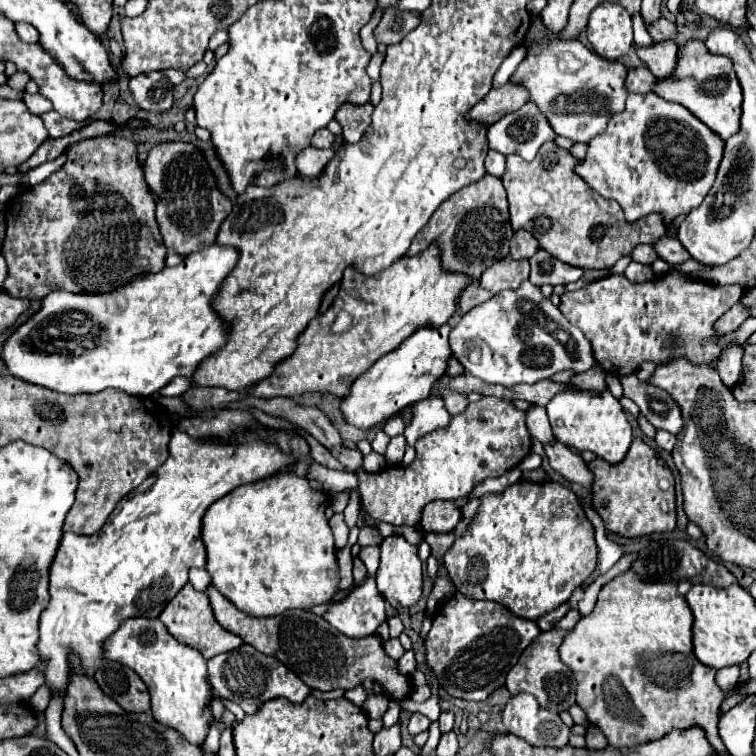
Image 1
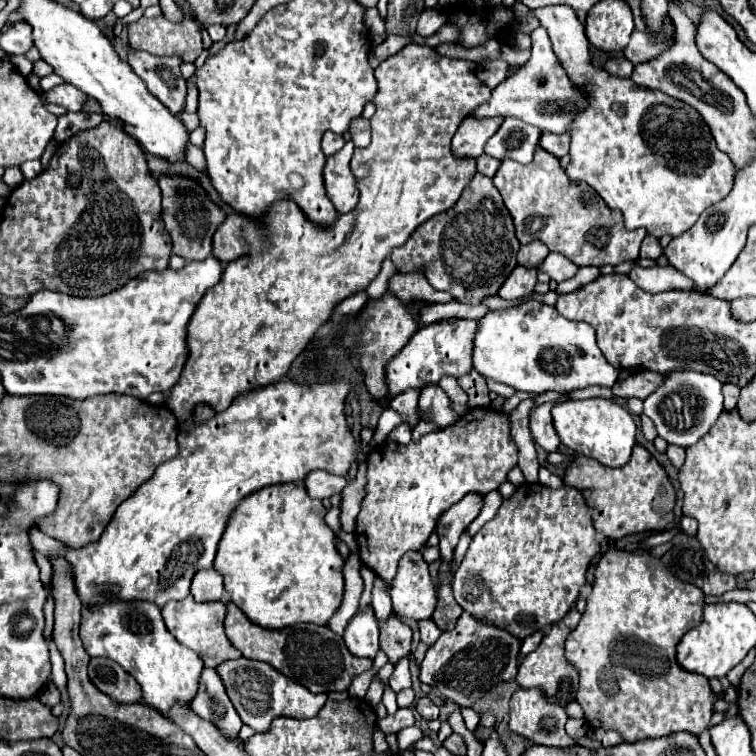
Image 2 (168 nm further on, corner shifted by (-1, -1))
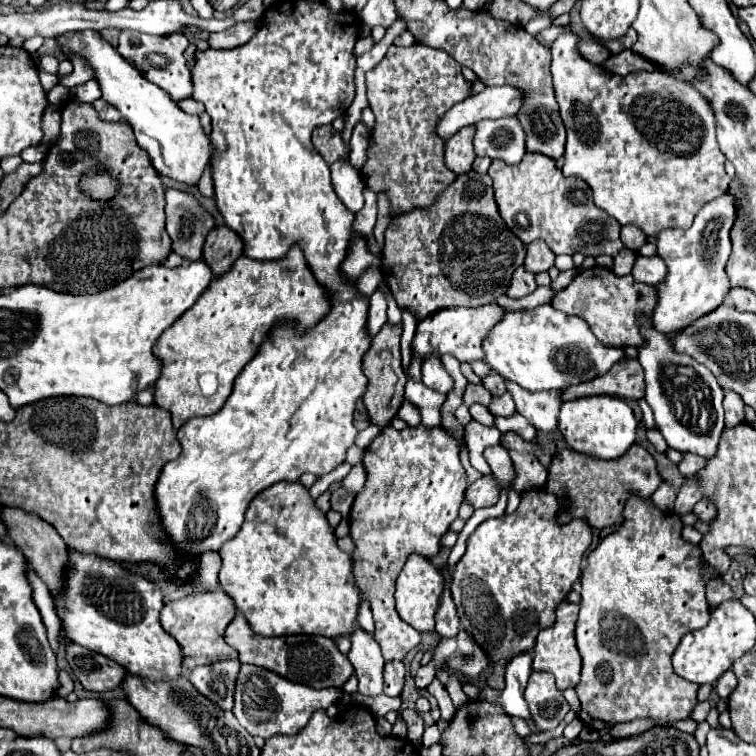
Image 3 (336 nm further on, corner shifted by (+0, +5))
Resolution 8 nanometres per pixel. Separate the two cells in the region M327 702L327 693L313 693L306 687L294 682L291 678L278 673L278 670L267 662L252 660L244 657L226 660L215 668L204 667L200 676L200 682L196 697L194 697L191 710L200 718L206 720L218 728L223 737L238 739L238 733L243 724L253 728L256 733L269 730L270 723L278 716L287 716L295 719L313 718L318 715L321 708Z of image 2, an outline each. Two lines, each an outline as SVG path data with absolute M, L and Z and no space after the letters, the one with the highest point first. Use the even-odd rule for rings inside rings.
M244 657L226 660L215 667L222 679L227 696L238 712L243 724L253 728L256 733L269 730L270 723L278 716L295 719L313 718L318 715L327 702L327 693L313 693L291 678L278 673L267 662Z
M204 667L191 710L218 728L223 737L238 739L243 722L227 696L224 683L215 668Z

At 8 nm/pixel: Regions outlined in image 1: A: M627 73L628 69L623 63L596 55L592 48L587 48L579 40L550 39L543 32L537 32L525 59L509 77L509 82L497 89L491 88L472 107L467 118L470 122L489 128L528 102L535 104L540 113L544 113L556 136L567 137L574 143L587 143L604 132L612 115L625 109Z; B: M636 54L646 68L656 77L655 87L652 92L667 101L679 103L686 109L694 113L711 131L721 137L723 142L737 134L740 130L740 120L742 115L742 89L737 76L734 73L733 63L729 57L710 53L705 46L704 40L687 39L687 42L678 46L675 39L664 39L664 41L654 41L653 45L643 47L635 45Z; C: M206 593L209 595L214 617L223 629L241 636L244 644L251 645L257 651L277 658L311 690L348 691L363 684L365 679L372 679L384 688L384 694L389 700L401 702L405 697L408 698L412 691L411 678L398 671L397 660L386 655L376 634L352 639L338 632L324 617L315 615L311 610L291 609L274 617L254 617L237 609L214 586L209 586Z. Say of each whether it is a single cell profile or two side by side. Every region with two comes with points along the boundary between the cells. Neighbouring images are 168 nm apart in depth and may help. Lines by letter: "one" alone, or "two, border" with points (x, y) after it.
A: two, border (509, 82), (519, 84), (528, 93), (526, 98), (528, 101)
B: two, border (678, 46), (673, 70), (665, 77), (656, 78)
C: one

